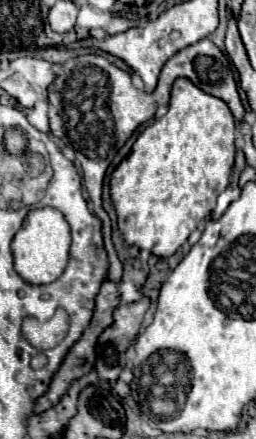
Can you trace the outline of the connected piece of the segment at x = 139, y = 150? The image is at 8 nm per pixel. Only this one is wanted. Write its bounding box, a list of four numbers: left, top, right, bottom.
[110,79,236,257]

